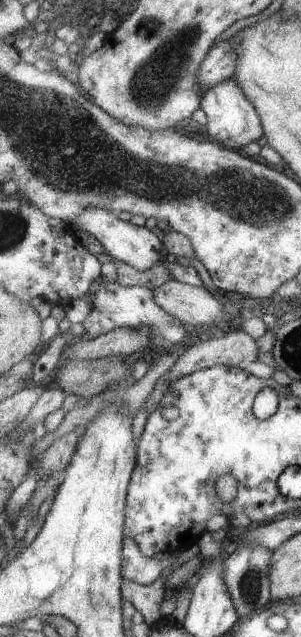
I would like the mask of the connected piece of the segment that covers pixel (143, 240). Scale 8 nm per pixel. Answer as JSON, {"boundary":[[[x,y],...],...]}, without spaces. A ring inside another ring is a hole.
{"boundary":[[[90,207],[84,214],[73,220],[73,226],[79,226],[84,231],[95,236],[101,243],[104,252],[115,261],[124,261],[140,270],[152,270],[161,265],[163,260],[167,262],[167,252],[164,240],[150,228],[136,226],[118,218],[118,211],[110,211],[108,208],[99,209]]]}

